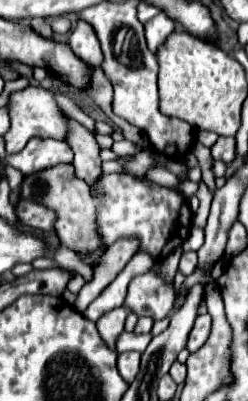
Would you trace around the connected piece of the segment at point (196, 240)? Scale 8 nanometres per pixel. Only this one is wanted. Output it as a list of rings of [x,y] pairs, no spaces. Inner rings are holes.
[[[192,226],[188,238],[184,241],[183,250],[197,251],[204,243],[204,229]]]

